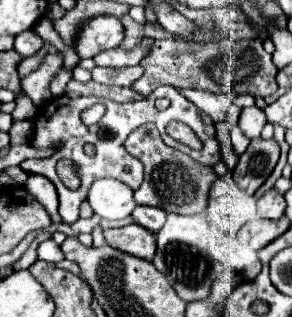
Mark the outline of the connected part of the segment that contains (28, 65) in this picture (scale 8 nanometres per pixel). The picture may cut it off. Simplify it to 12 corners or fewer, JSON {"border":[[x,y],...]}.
{"border":[[48,42],[42,46],[42,50],[20,62],[18,74],[20,78],[30,74],[38,68],[42,58],[48,52]]}

